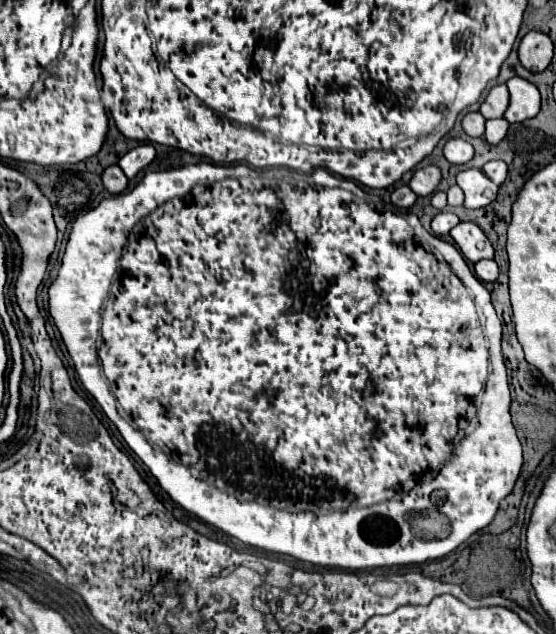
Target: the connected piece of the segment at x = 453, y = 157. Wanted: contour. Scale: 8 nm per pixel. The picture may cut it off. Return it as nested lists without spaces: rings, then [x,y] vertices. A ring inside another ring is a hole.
[[[448,139],[446,145],[444,145],[444,157],[450,163],[456,163],[456,165],[468,163],[472,159],[472,155],[474,155],[474,149],[464,139]]]

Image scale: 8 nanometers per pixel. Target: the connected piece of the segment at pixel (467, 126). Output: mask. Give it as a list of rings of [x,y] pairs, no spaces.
[[[470,111],[462,117],[462,129],[470,137],[482,137],[484,135],[484,123],[486,123],[486,119],[478,111]]]

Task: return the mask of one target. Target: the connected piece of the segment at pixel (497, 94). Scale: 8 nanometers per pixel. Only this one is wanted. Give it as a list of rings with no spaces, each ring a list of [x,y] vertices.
[[[496,85],[490,89],[488,97],[484,99],[484,103],[480,105],[480,113],[486,117],[486,119],[496,119],[496,117],[502,117],[506,107],[508,107],[508,87],[506,85]]]

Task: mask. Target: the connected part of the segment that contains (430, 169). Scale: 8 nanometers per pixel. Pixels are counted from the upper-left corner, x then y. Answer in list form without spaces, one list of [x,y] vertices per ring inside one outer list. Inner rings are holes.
[[[428,165],[424,169],[418,169],[410,181],[410,189],[418,195],[418,197],[426,197],[430,193],[436,191],[438,183],[440,183],[442,175],[440,169],[436,165]]]

